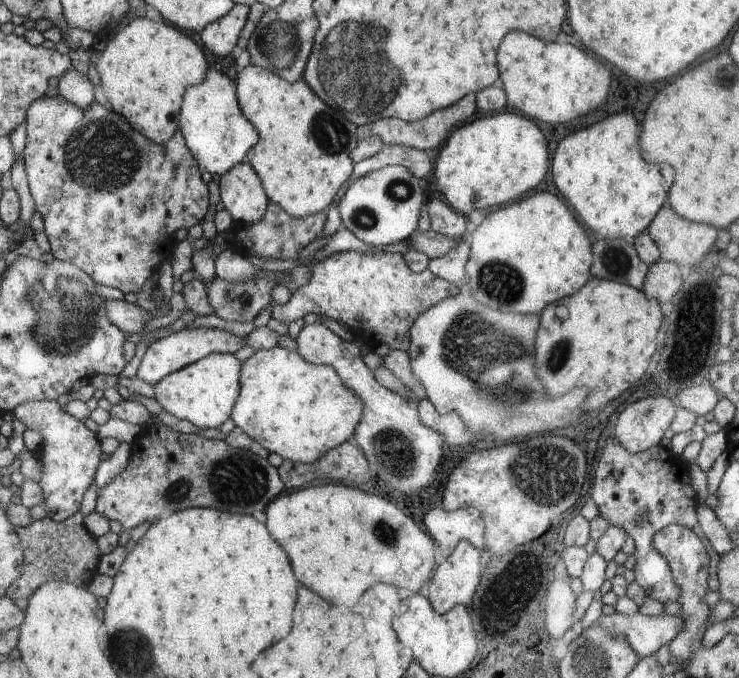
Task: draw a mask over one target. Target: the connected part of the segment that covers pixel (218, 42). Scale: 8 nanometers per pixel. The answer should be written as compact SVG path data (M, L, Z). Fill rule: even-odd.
M235 4L226 16L211 22L201 30L202 44L218 56L232 54L234 46L241 38L248 16L249 6L247 4Z

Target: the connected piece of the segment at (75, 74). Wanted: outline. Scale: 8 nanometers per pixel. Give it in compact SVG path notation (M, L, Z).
M76 69L70 70L69 73L63 74L59 78L58 92L70 102L77 103L78 106L87 107L94 101L95 85Z

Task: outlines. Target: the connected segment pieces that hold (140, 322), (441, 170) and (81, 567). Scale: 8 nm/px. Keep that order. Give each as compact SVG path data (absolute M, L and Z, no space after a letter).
M105 300L105 310L108 318L120 327L129 336L140 330L148 331L149 316L148 312L140 309L134 303L123 300Z
M500 112L494 116L476 118L464 126L454 129L445 145L442 145L442 150L434 162L430 180L438 190L438 194L444 196L446 202L454 210L468 215L472 210L482 210L488 206L497 208L498 204L512 203L512 200L518 200L526 192L534 190L548 172L548 156L550 154L546 148L544 134L532 120L528 120L528 117L524 118L520 114Z
M78 511L65 521L53 521L46 517L25 527L17 527L25 547L24 572L9 586L6 597L15 602L23 611L29 605L33 592L48 581L66 581L78 586L88 586L96 574L100 552L96 548L96 537L86 532L82 524L82 513Z

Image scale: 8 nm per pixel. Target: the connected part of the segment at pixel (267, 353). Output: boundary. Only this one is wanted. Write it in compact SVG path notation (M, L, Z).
M276 346L270 350L257 350L255 354L242 361L241 368L241 392L237 404L233 406L232 420L236 427L240 427L248 436L251 436L256 442L259 442L269 453L276 452L283 459L301 463L313 463L320 457L330 452L332 449L342 446L343 443L353 442L353 436L356 434L357 426L360 425L361 418L364 417L365 402L341 379L341 375L334 370L333 366L318 365L302 358L297 352L288 351L285 348Z

